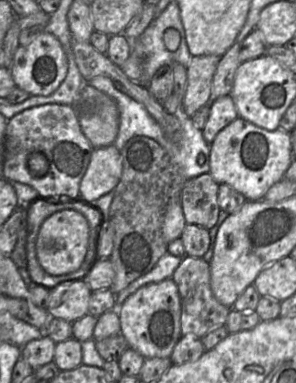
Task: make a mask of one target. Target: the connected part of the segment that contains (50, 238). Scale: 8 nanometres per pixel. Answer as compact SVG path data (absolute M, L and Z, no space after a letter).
M62 210L47 218L37 238L37 258L51 275L66 275L80 268L88 259L91 242L89 221L78 211Z

